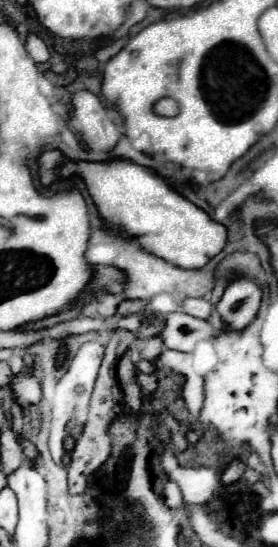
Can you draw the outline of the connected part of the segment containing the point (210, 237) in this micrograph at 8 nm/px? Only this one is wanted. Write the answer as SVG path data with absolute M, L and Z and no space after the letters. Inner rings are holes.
M50 150L40 156L40 182L44 186L52 184L56 178L68 178L72 174L80 174L84 178L88 192L108 228L134 232L132 236L136 236L148 252L164 256L170 264L180 264L180 268L200 268L226 244L226 228L214 222L204 210L176 194L150 168L124 160L70 162L58 150ZM56 166L60 168L56 170Z

